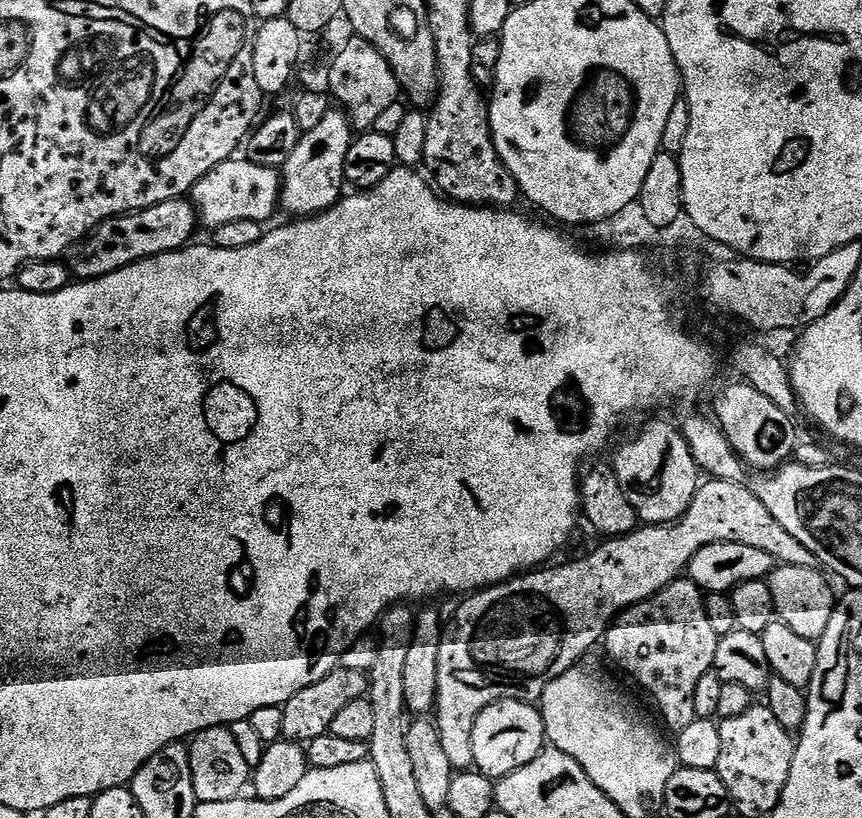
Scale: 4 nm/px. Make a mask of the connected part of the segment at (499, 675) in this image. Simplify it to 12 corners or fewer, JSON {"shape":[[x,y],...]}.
{"shape":[[746,485],[471,593],[438,650],[453,769],[499,700],[539,701],[621,612],[738,542],[821,567]]}

